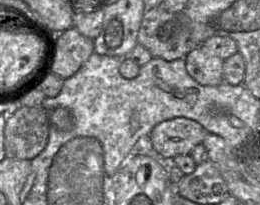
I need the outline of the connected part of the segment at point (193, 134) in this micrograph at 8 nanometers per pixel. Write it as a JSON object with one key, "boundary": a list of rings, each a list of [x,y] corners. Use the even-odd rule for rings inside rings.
{"boundary":[[[176,117],[157,124],[148,136],[155,156],[171,163],[178,155],[190,155],[196,145],[203,143],[208,133],[198,122]]]}

